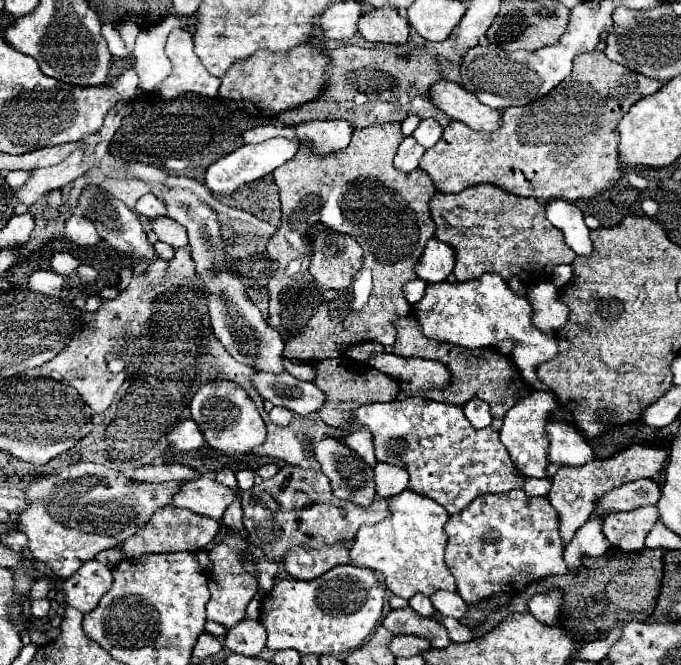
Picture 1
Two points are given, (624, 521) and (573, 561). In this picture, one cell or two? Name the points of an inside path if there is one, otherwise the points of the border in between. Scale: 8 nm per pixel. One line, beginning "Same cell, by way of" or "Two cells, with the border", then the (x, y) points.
Two cells, with the border (598, 517), (599, 520), (601, 520), (602, 533), (606, 536), (606, 539), (610, 541), (611, 546)

